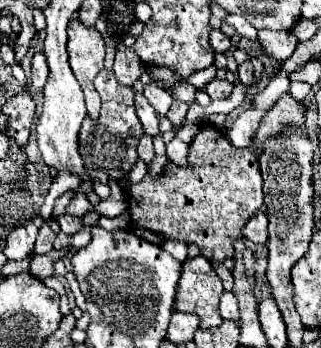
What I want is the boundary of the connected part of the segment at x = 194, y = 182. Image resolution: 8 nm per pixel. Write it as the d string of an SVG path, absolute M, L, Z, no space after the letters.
M199 123L199 131L189 145L187 159L187 167L179 167L171 159L167 159L159 175L147 173L139 183L129 183L127 173L123 175L121 183L129 201L127 211L131 217L131 229L151 231L163 239L183 241L187 245L195 243L201 249L201 255L205 255L213 265L223 263L225 259L233 257L233 243L243 239L241 229L245 227L245 223L263 207L263 179L259 173L257 157L249 149L233 147L225 133L215 125Z

